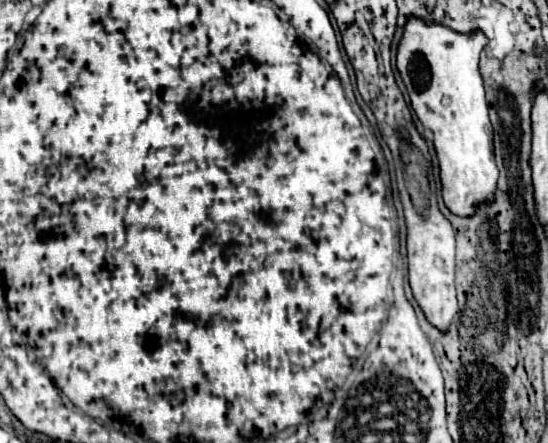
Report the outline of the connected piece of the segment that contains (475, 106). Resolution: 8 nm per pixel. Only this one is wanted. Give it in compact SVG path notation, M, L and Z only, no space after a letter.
M410 17L404 29L404 37L398 45L398 71L406 83L412 109L416 111L420 123L434 133L434 149L440 161L440 179L442 179L442 197L452 215L472 217L482 205L494 201L498 167L494 163L492 147L492 125L488 119L484 83L478 71L478 57L486 45L484 33L476 31L472 35L456 33L442 25L430 25L422 19Z

